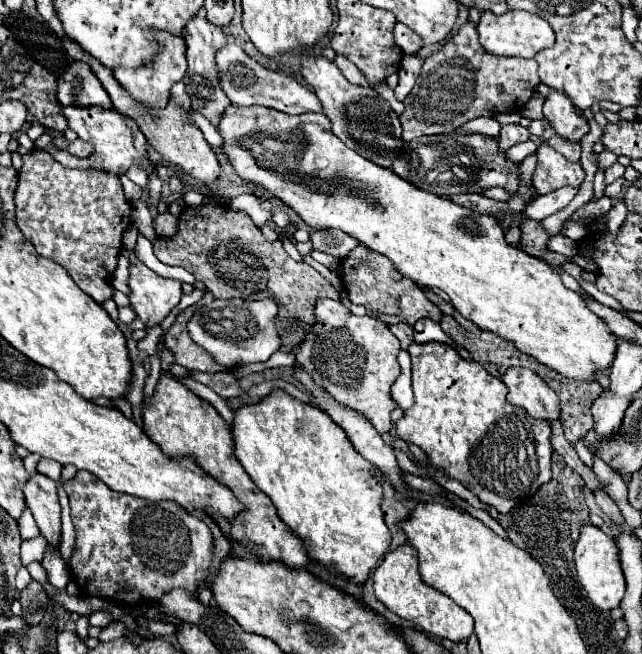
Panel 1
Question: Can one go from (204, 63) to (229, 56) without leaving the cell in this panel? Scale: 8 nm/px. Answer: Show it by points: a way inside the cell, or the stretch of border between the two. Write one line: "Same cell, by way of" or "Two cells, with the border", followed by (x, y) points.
Two cells, with the border (229, 43), (224, 45), (224, 48), (215, 54), (215, 64), (218, 70), (220, 87), (231, 104)

